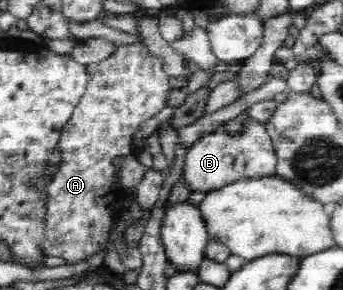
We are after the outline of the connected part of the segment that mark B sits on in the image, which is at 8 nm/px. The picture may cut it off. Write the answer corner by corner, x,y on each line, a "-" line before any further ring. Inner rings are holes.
252,119
247,120
236,134
220,127
195,141
188,153
183,175
194,186
194,191
211,192
239,179
274,174
275,163
274,146
264,124

